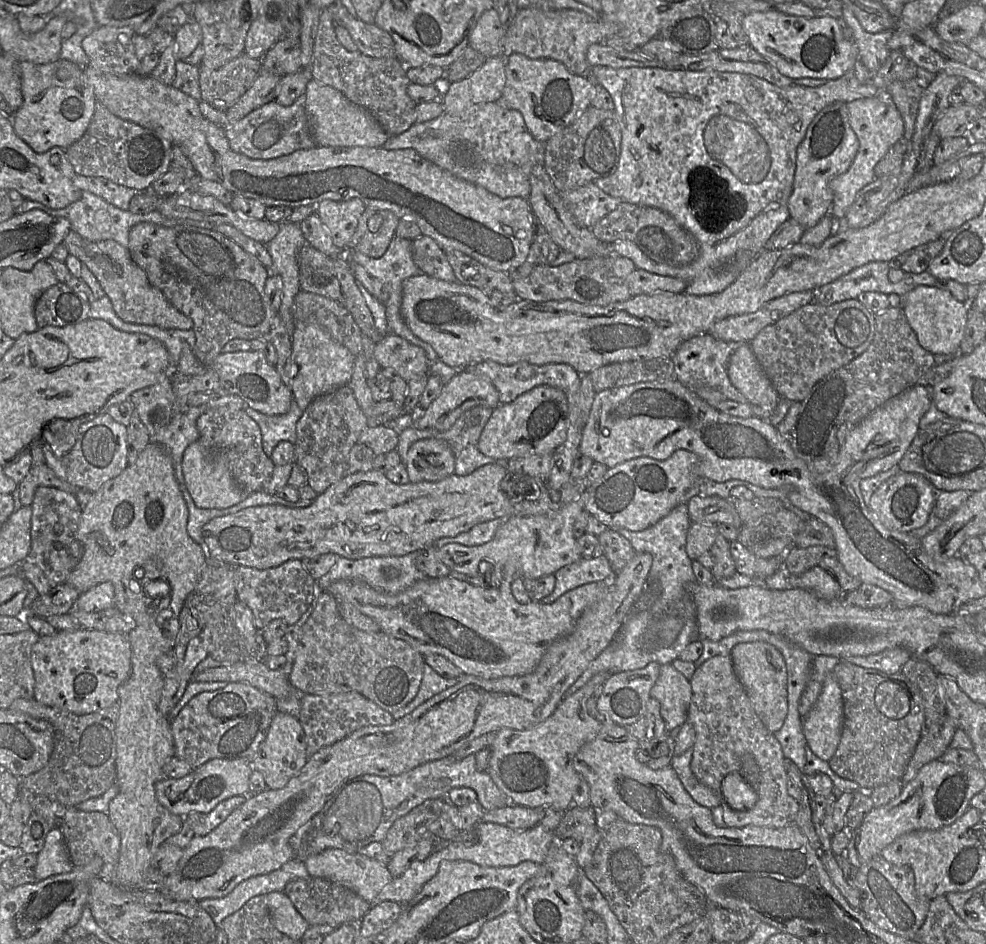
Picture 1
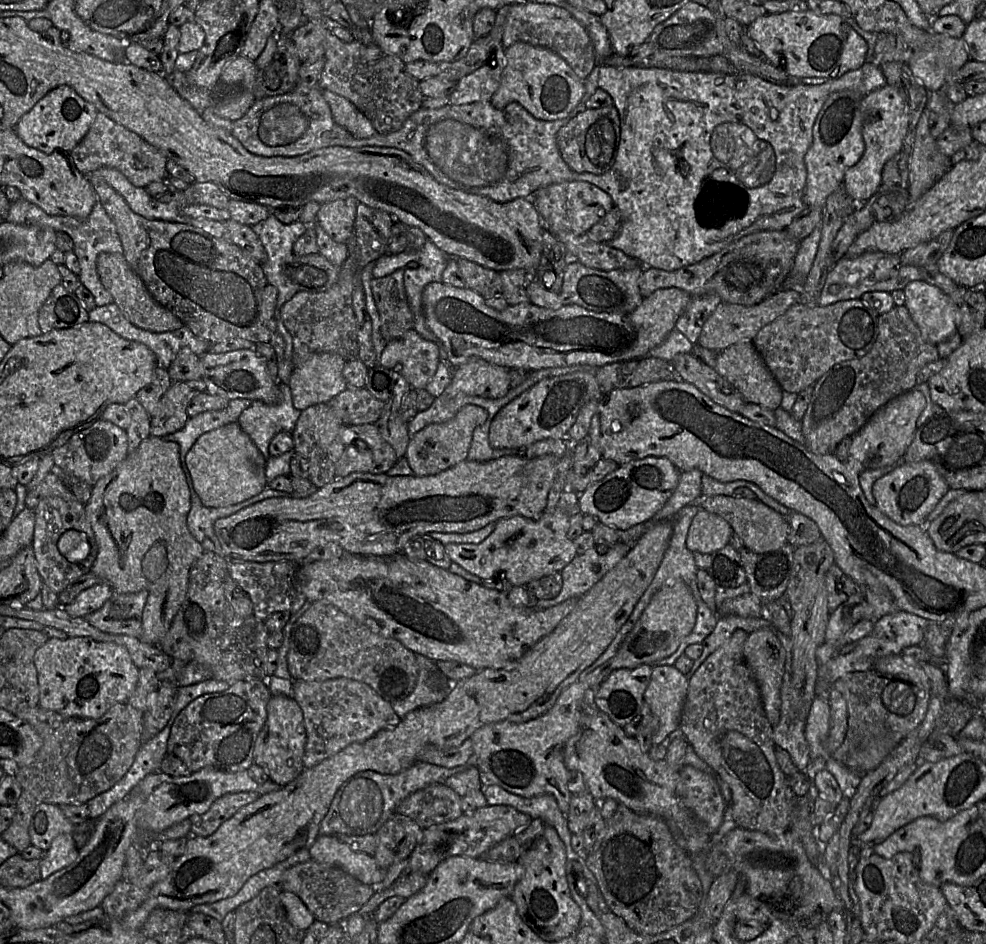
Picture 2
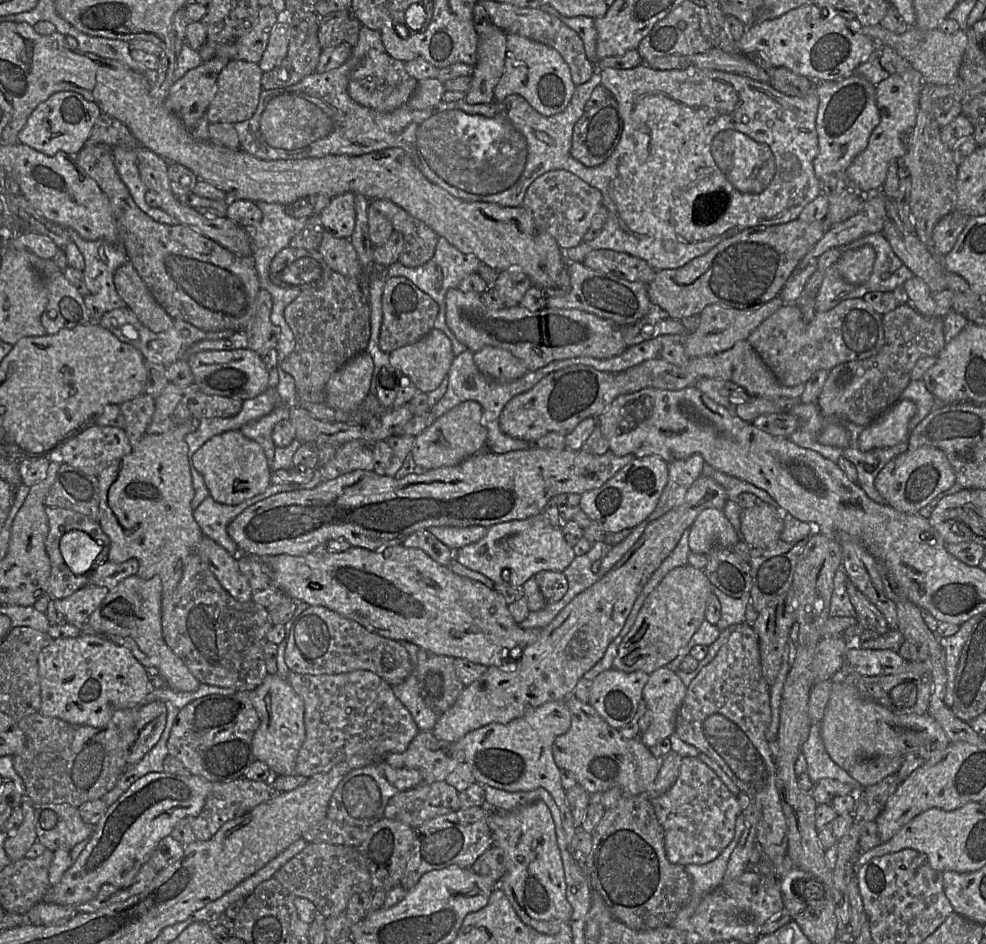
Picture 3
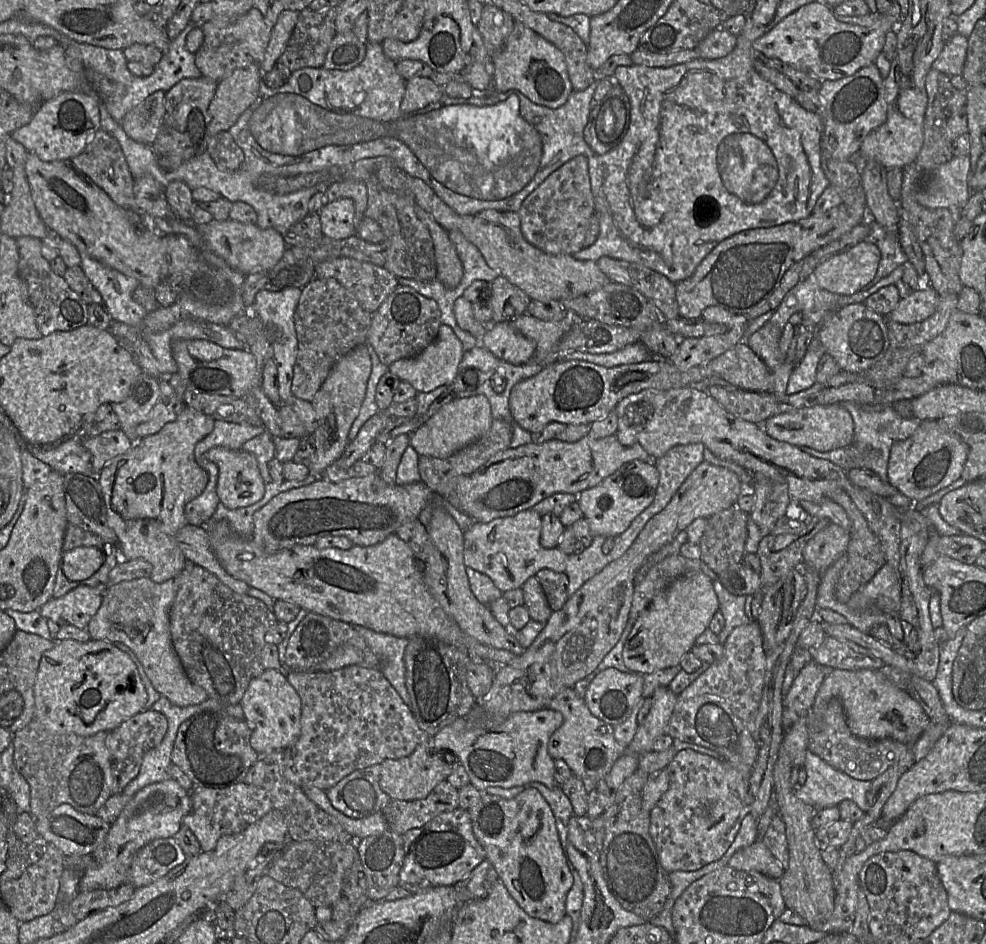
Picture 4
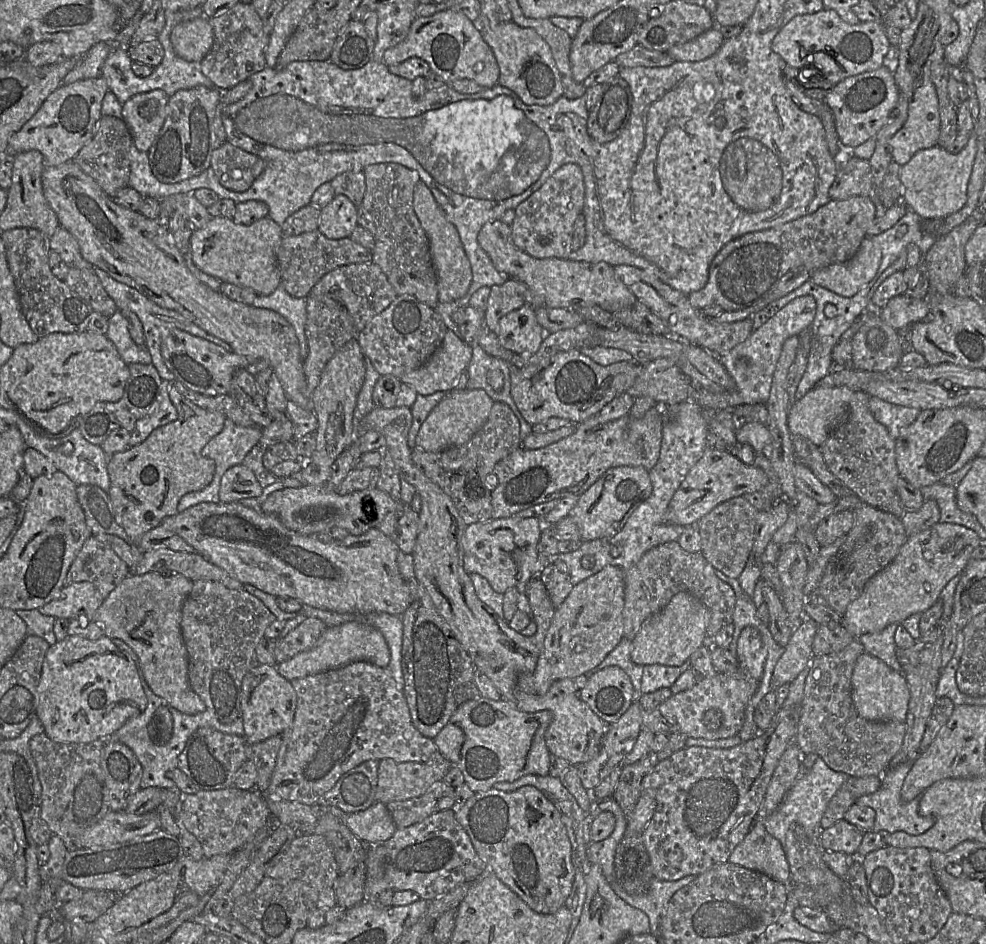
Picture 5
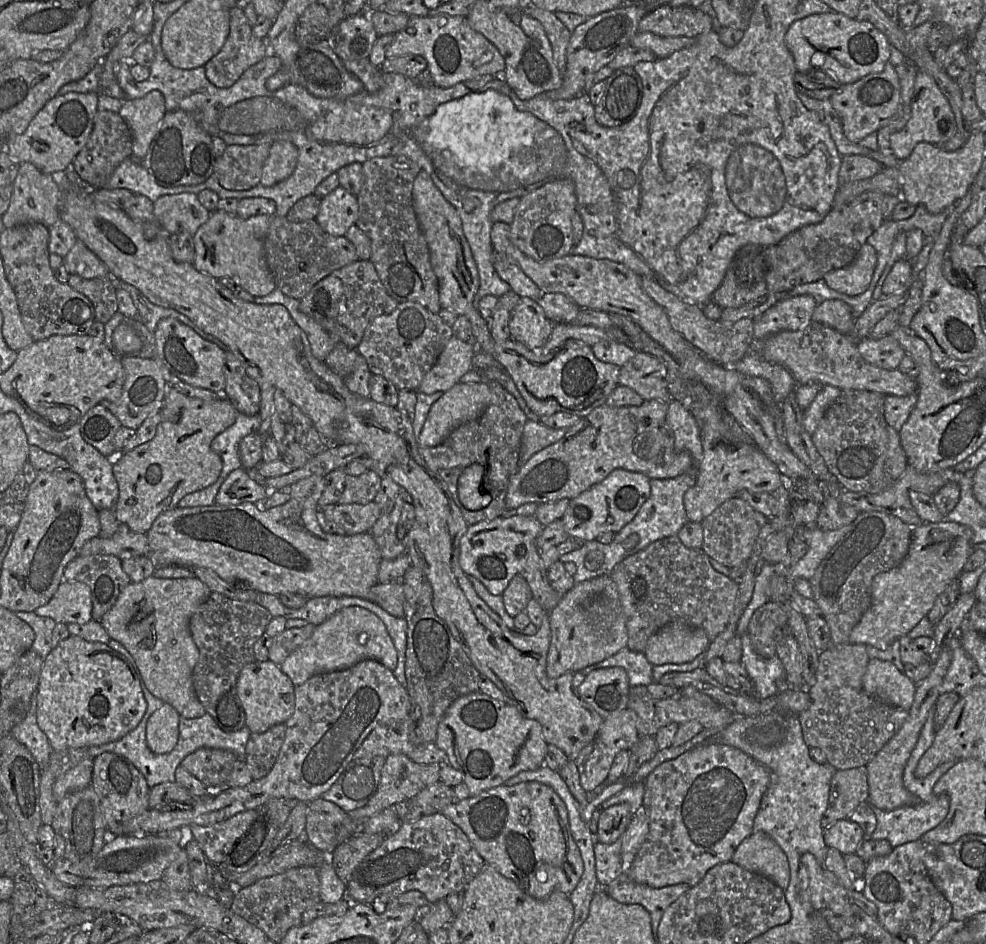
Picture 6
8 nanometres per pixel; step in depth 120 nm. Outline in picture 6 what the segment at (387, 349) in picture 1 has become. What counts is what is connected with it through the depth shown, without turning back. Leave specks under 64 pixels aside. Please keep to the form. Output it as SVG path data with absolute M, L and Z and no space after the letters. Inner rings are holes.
M452 336L434 366L424 375L417 392L444 393L460 383L461 377L473 369L472 358L476 350L477 346Z

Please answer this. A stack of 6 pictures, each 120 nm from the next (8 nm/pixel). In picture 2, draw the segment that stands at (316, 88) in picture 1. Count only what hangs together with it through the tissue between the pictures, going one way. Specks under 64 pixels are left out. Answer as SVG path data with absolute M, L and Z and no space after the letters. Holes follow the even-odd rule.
M323 90L323 97L330 106L334 121L354 137L368 138L377 133L371 121L349 100L329 90Z

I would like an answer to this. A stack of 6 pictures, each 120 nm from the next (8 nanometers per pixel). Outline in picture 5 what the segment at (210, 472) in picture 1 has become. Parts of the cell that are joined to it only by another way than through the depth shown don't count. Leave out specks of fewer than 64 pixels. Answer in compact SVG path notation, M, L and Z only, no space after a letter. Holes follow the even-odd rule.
M244 464L229 468L221 479L219 498L222 503L237 502L247 498L257 498L263 488L254 473Z

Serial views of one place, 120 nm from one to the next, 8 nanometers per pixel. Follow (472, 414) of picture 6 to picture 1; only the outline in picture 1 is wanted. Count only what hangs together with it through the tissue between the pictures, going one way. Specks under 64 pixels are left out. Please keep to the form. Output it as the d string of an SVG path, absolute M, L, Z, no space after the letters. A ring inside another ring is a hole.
M421 439L409 448L405 465L409 482L437 482L454 473L455 456L446 441Z

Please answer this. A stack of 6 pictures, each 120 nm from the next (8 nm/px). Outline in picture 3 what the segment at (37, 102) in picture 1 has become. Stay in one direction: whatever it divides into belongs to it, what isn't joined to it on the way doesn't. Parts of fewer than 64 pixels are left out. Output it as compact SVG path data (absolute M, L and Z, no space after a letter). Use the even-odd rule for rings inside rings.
M55 92L30 114L25 126L18 133L18 142L47 156L53 156L60 151L77 155L84 147L101 113L95 103L86 100L77 92Z

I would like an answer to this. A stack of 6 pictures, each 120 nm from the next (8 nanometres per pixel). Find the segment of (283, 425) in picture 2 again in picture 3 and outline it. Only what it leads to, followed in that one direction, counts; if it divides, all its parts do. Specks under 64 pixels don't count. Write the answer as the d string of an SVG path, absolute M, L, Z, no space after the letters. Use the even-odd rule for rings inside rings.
M281 403L268 415L263 416L256 421L251 421L240 429L245 437L257 442L261 446L270 469L273 464L276 448L272 440L272 431L278 422L289 420L289 416L290 406L285 403Z

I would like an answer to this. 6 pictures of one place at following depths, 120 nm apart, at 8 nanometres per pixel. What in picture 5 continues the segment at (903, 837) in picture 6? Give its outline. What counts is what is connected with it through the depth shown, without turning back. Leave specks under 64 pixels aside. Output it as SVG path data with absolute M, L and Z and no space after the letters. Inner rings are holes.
M910 760L897 765L893 769L887 769L880 777L881 785L873 793L863 795L856 800L856 804L869 806L875 811L874 832L886 830L889 833L903 831L911 835L918 835L929 830L936 822L934 816L921 816L919 814L919 803L923 793L919 794L910 802L904 802L901 799L901 788L905 777L913 766L915 760Z

